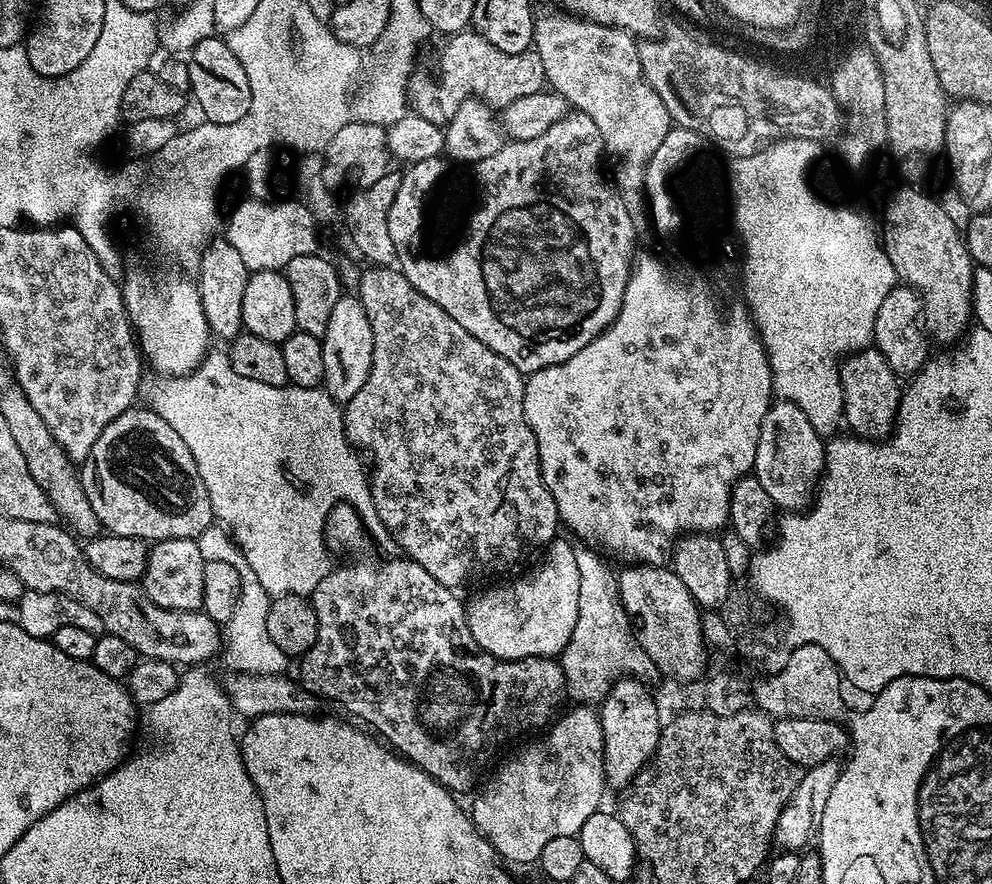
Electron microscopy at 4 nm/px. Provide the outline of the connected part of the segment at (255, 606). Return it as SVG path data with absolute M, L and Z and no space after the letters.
M216 522L206 530L202 530L202 534L195 537L195 542L198 550L202 550L204 560L230 562L230 566L234 566L234 570L240 572L240 597L234 614L222 628L222 636L226 641L226 652L228 648L229 669L232 672L253 672L259 676L278 676L287 673L290 657L282 650L278 650L278 646L274 646L274 642L266 630L266 614L270 603L268 591L262 586L262 582L258 582L258 574L254 574L254 570L250 570L250 562L246 562L240 545L232 539L227 528Z

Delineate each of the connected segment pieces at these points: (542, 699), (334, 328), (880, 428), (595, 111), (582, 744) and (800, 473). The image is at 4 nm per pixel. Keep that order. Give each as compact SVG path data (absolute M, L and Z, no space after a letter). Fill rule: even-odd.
M407 558L399 559L380 560L377 564L372 560L352 560L349 564L342 565L341 568L333 567L328 576L322 578L322 582L318 582L318 586L310 597L312 609L318 618L318 638L314 646L299 661L298 680L308 691L325 701L337 700L346 711L353 712L357 716L355 717L357 721L365 720L365 722L360 722L367 725L369 729L377 728L377 730L372 730L379 733L399 755L411 760L426 774L430 774L449 792L461 794L460 792L470 791L471 793L477 787L476 779L483 774L484 767L491 762L492 755L503 744L508 744L515 736L524 736L527 732L534 731L535 728L547 729L557 719L561 711L560 703L566 700L563 666L559 659L550 656L499 660L496 656L491 656L489 652L482 652L478 642L474 642L470 634L465 601L463 599L460 601L453 589L442 586L442 582L426 574L426 570L418 566L418 562Z
M345 293L334 304L327 328L321 336L321 344L324 376L322 386L337 404L346 406L362 390L369 377L370 366L373 365L373 328L364 316L364 307L357 295Z
M869 346L843 357L840 381L844 391L843 423L849 424L855 435L866 440L877 441L891 436L896 427L902 384L880 351Z
M564 10L559 11L548 12L545 16L537 15L532 39L534 51L542 58L547 87L561 95L575 111L585 112L594 118L594 126L598 126L600 140L604 143L604 152L612 155L611 183L625 204L635 206L640 199L645 199L647 164L667 132L674 127L672 118L650 82L643 76L638 44L631 32L585 20L582 16L573 16Z
M578 707L580 708L574 709L573 712L565 711L547 729L548 737L544 741L536 740L533 744L526 745L521 752L514 753L493 774L492 781L475 793L476 801L473 802L472 808L470 807L472 823L490 841L497 857L505 861L513 860L516 864L539 861L546 842L551 842L554 838L577 835L582 822L586 822L586 818L590 818L590 814L594 814L601 807L600 799L604 796L604 788L606 789L602 726L595 707Z
M788 400L773 401L762 420L762 430L759 431L758 447L755 450L755 466L752 474L756 477L766 494L770 494L772 503L780 510L804 510L811 505L816 489L824 473L825 441L814 430L809 418L798 406Z

